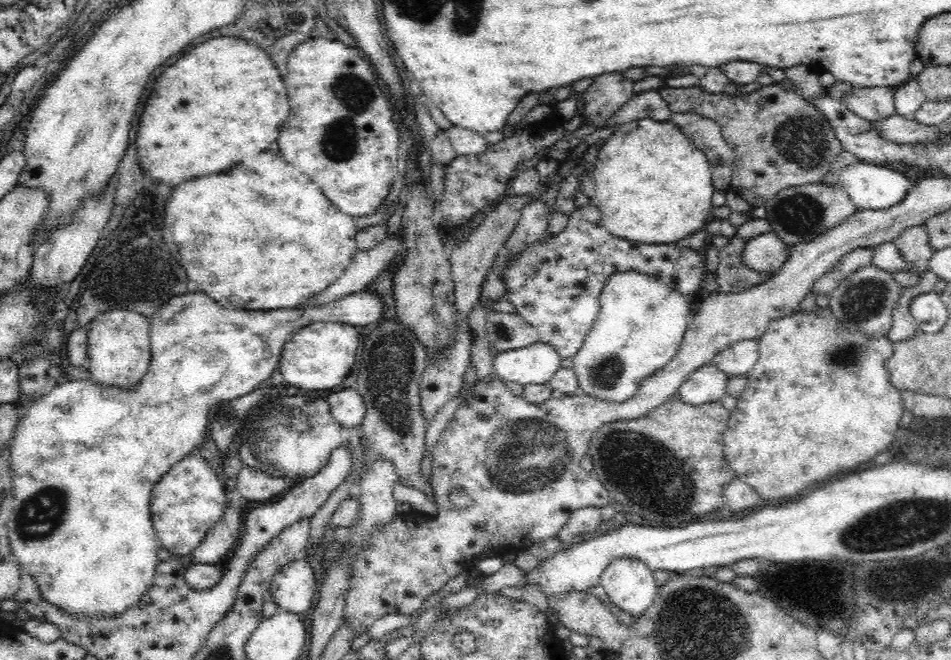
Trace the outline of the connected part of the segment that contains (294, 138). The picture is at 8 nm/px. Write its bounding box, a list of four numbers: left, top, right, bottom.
[280,36,400,218]

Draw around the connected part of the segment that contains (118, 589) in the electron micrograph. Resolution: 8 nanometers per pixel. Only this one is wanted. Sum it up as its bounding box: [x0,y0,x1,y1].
[6,290,384,616]

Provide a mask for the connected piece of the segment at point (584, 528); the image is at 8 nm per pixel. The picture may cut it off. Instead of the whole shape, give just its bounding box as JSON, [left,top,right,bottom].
[557,506,602,550]

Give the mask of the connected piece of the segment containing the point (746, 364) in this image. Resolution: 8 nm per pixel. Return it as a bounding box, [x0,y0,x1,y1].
[712,339,758,377]

